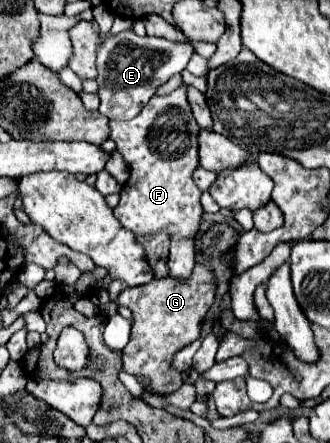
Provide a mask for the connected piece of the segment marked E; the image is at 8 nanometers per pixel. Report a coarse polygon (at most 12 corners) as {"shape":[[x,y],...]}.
{"shape":[[108,34],[98,110],[134,118],[196,52],[190,42]]}

